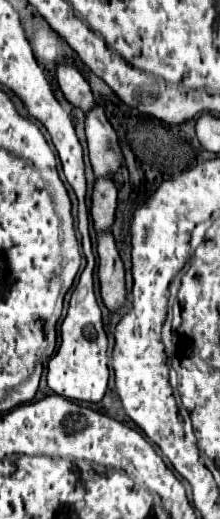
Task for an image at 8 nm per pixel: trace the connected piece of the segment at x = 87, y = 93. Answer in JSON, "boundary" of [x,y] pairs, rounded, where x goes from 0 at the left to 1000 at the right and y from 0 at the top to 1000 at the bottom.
{"boundary":[[[259,123],[259,158],[268,158],[268,170],[286,173],[295,189],[323,200],[359,204],[377,216],[395,216],[432,200],[395,154],[368,146],[368,139],[341,127]]]}

